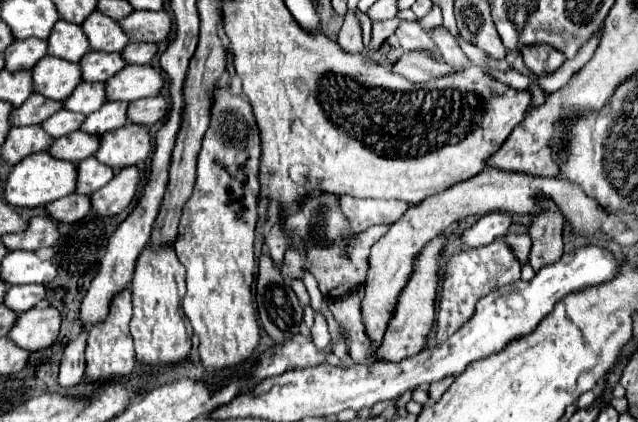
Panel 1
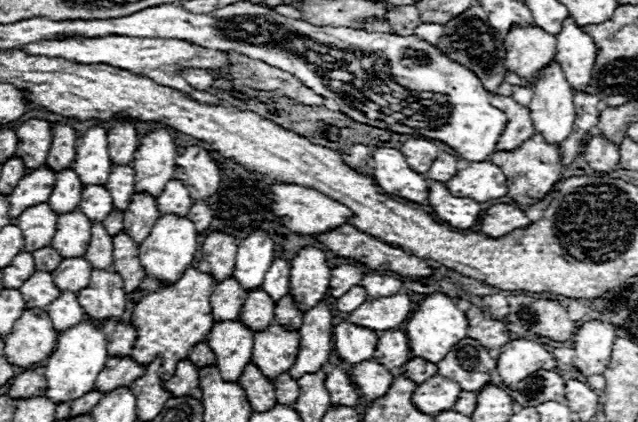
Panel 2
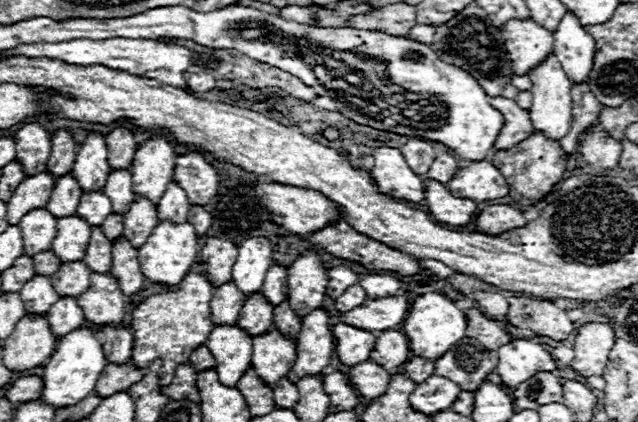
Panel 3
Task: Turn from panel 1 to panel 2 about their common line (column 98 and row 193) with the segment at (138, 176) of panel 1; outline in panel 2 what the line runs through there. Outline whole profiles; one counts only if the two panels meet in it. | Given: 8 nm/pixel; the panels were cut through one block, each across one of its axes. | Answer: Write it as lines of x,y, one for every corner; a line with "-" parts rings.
188,146
176,158
174,178
186,184
192,202
208,200
218,190
220,168
216,166
212,154
206,148

